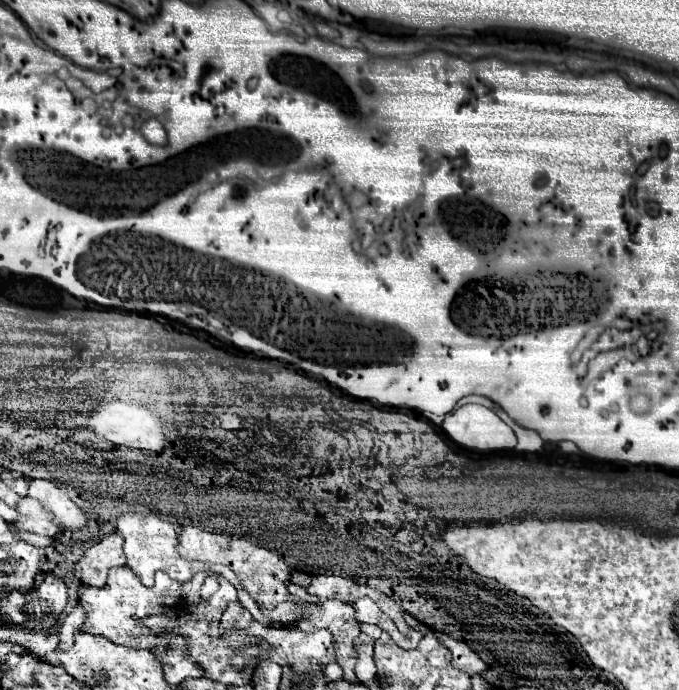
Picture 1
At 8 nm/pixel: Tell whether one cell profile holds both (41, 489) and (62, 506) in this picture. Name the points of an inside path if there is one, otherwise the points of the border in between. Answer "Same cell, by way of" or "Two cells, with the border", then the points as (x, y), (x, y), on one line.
Same cell, by way of (52, 495)

